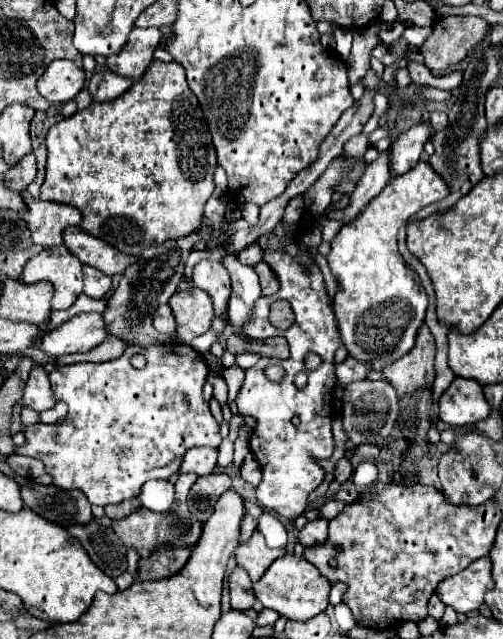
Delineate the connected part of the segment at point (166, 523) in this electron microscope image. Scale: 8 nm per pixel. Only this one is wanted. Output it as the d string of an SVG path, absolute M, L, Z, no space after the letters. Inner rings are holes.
M180 473L180 479L176 481L176 501L174 505L166 511L166 513L154 513L146 507L140 507L138 511L134 511L132 515L120 519L120 521L112 521L112 529L116 531L116 535L122 535L124 543L130 547L134 545L142 555L150 555L152 549L156 547L162 547L164 543L168 541L176 541L176 547L194 547L196 541L200 539L200 531L202 531L202 525L200 521L188 511L188 505L186 505L186 495L190 491L190 487L196 483L198 475L196 473Z

